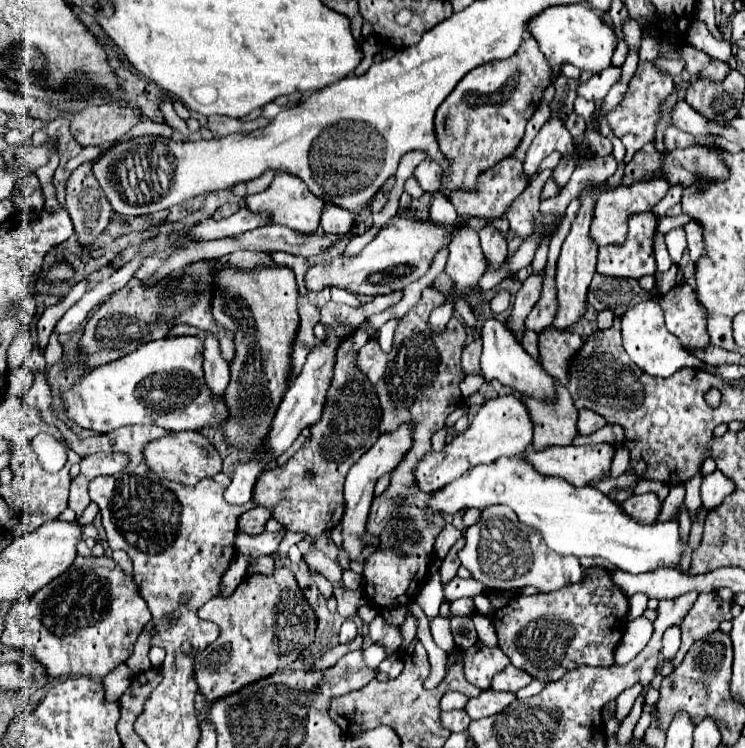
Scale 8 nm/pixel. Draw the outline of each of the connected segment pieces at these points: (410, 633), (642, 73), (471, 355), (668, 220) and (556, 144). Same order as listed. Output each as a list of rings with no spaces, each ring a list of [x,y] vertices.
[[[411,612],[407,614],[407,618],[405,618],[405,624],[403,626],[399,626],[399,632],[401,632],[401,636],[403,636],[403,642],[401,642],[401,648],[399,650],[403,650],[405,646],[409,646],[411,644],[411,640],[415,638],[415,618],[411,618]]]
[[[639,62],[635,76],[631,78],[627,92],[619,104],[619,108],[607,112],[605,120],[609,122],[613,134],[623,142],[623,146],[627,148],[627,154],[623,159],[625,164],[628,164],[633,154],[637,150],[641,150],[647,142],[651,142],[655,138],[655,130],[657,124],[661,120],[661,106],[665,104],[665,100],[675,92],[675,82],[669,74],[659,72],[651,62]]]
[[[477,338],[465,346],[465,350],[463,350],[463,372],[465,374],[481,374],[479,358],[481,358],[481,338]]]
[[[679,214],[679,216],[663,216],[663,218],[659,220],[657,230],[659,230],[661,234],[667,234],[671,228],[685,226],[687,222],[691,222],[691,218],[687,218],[687,214]]]
[[[553,116],[549,122],[541,128],[541,132],[535,136],[533,144],[527,150],[527,158],[523,162],[523,172],[525,176],[537,174],[537,168],[545,156],[549,156],[553,150],[569,150],[569,156],[575,152],[573,148],[573,138],[563,126],[563,122]]]

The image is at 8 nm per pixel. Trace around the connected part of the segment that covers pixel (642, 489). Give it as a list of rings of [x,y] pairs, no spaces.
[[[641,480],[635,486],[635,494],[645,494],[645,492],[659,492],[661,498],[665,500],[665,496],[669,494],[669,486],[665,482],[655,482],[655,480]]]

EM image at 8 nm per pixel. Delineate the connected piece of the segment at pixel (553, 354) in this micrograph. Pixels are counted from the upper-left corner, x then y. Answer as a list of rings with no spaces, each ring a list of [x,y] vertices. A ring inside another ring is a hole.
[[[549,326],[547,330],[539,332],[539,354],[543,366],[563,382],[567,376],[567,362],[575,350],[579,350],[581,336],[573,330],[557,330]]]

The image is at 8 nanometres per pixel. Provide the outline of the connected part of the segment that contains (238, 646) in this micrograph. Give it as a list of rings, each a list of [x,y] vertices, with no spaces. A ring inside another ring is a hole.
[[[275,570],[271,576],[247,576],[229,598],[207,602],[199,610],[199,618],[211,620],[221,628],[219,638],[199,652],[195,662],[195,678],[209,704],[223,694],[239,690],[239,686],[247,686],[291,664],[299,650],[313,642],[317,626],[315,612],[305,602],[291,570]]]

